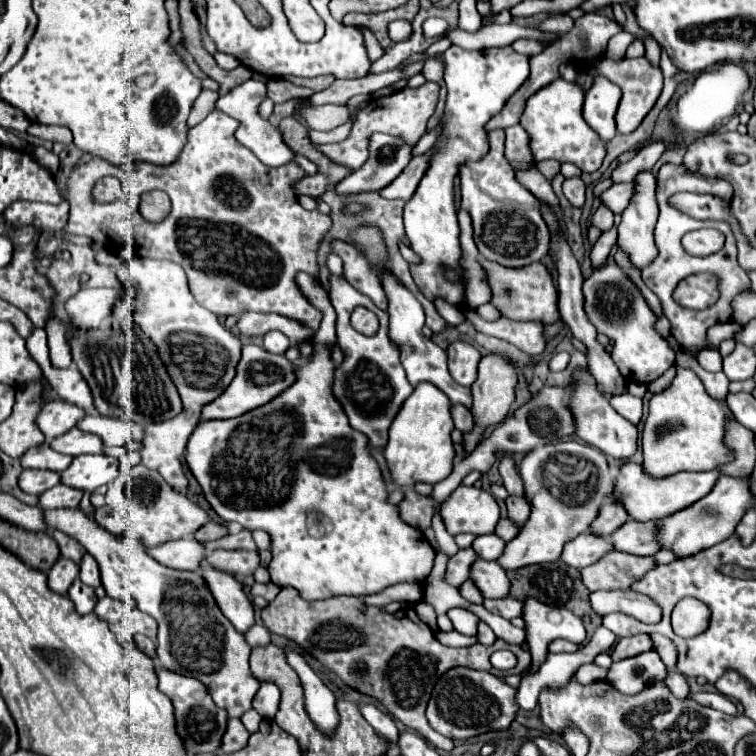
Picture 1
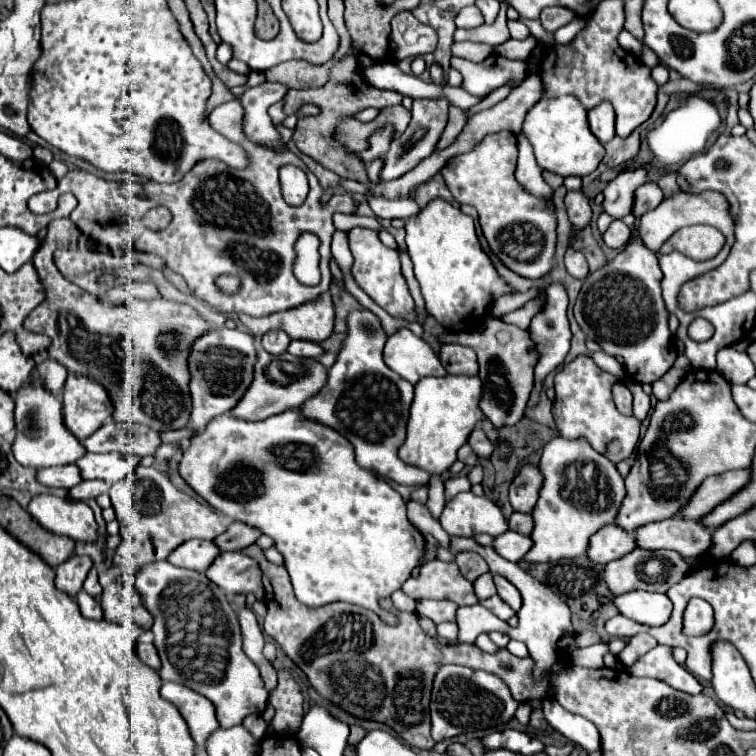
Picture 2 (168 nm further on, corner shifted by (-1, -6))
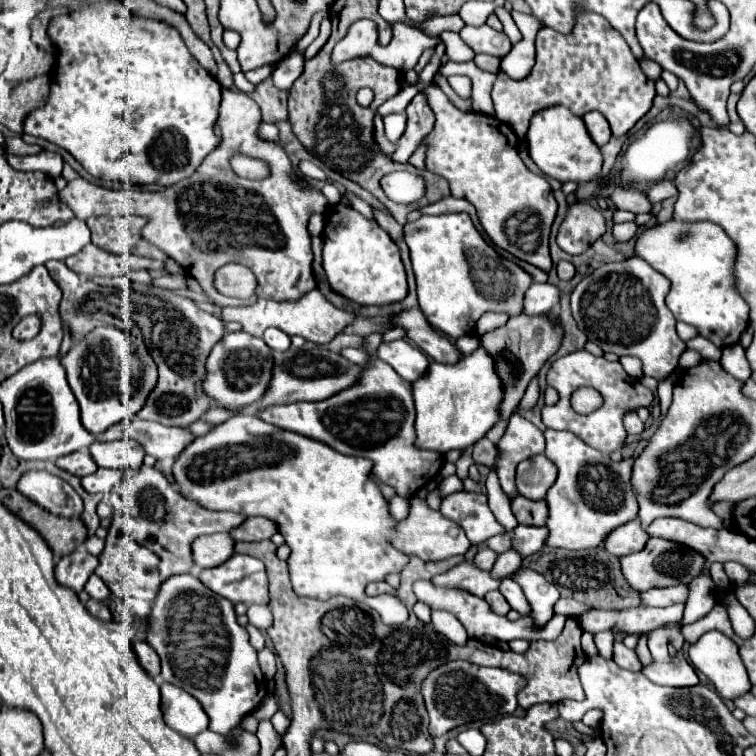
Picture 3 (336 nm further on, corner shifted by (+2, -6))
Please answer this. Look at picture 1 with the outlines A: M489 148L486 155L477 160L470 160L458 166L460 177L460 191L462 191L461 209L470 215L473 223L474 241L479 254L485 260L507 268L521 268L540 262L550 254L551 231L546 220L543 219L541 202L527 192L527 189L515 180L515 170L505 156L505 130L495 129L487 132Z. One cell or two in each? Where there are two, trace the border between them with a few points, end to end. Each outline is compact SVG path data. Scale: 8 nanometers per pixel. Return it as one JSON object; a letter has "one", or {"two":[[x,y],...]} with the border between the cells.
{"A":"one"}

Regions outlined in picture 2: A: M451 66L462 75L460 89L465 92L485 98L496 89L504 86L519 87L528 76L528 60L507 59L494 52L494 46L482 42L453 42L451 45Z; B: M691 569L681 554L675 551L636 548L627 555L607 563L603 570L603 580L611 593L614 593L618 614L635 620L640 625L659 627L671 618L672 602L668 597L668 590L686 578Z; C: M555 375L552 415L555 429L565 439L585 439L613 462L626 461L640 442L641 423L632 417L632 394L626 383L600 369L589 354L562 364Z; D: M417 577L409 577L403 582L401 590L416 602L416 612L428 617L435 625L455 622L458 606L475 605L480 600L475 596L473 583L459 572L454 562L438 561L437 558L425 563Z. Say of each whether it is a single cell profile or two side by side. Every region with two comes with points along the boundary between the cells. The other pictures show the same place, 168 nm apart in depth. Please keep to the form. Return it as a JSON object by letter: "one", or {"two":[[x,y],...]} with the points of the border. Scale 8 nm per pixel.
{"A":{"two":[[493,52],[478,61],[455,55],[452,56]]},"B":{"two":[[666,593],[635,589],[614,596]]},"C":{"two":[[617,379],[611,385],[612,401],[620,412],[631,416]]},"D":{"two":[[415,601],[424,598],[445,599],[452,600],[458,605]]}}

